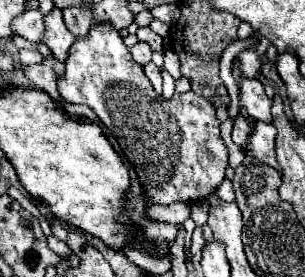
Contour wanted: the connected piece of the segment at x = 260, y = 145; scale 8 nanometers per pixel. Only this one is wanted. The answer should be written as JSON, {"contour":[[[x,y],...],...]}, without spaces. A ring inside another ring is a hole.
{"contour":[[[254,122],[254,132],[248,138],[246,154],[252,156],[258,162],[262,160],[262,164],[268,164],[272,168],[278,168],[274,140],[276,140],[276,128],[274,128],[274,124]]]}

